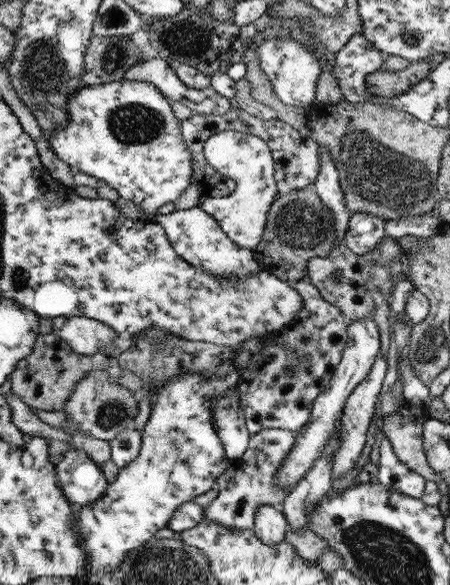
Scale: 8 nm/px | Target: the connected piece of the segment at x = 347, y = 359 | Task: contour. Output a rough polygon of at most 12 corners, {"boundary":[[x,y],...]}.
{"boundary":[[373,318],[350,321],[331,385],[277,470],[295,487],[324,454],[380,355]]}

